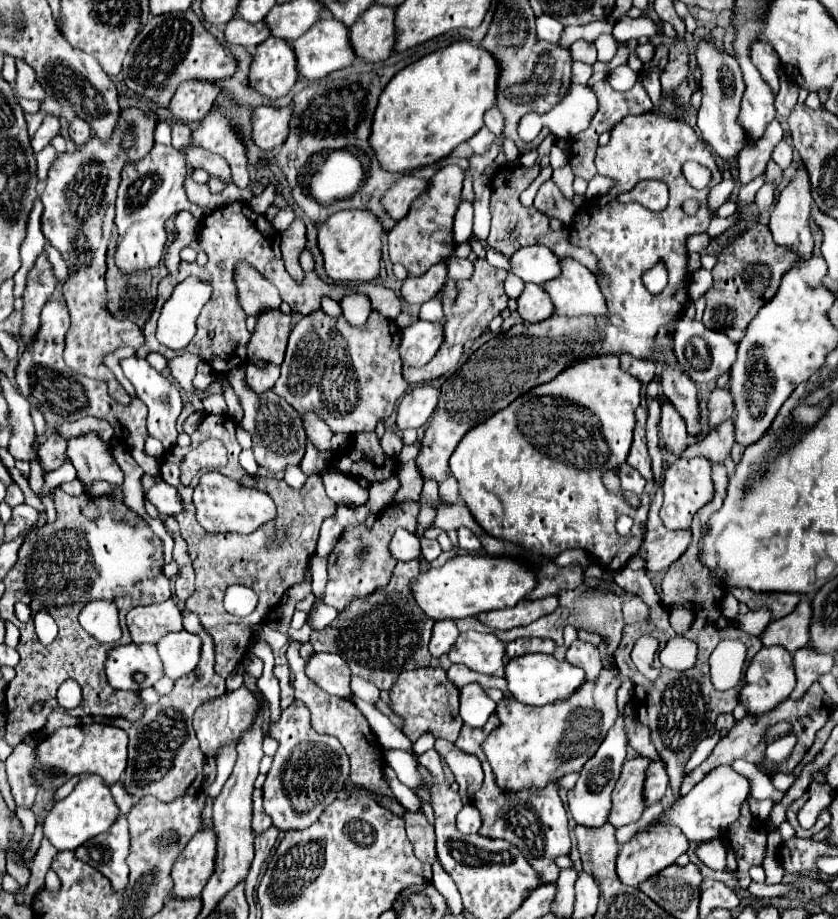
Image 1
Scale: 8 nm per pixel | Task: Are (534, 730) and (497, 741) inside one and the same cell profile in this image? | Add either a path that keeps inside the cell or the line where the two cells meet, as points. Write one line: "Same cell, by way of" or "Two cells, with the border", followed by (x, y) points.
Same cell, by way of (515, 738)

